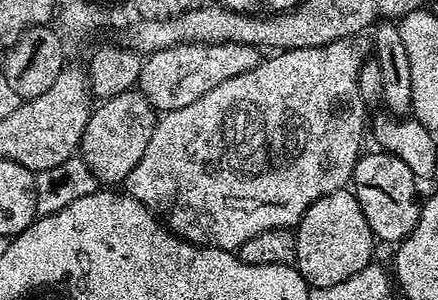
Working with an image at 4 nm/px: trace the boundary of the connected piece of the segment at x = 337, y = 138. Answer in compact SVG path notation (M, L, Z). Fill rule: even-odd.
M343 40L327 46L275 53L267 57L270 58L267 62L266 59L259 61L256 68L240 76L232 76L232 80L224 80L224 84L216 84L216 88L200 96L196 104L188 104L188 108L165 111L152 132L152 140L148 140L148 148L144 148L144 156L140 156L140 164L136 164L136 168L132 168L132 172L126 177L125 193L131 194L137 202L144 204L144 208L148 208L171 234L177 234L185 242L192 242L196 246L215 246L221 250L236 252L240 244L244 244L244 240L252 240L256 232L272 228L285 230L297 227L304 212L312 204L316 204L316 200L337 190L347 189L354 176L354 165L364 150L362 133L366 134L368 130L368 107L360 96L358 87L358 73L362 70L364 55L353 46L354 44L353 41Z

